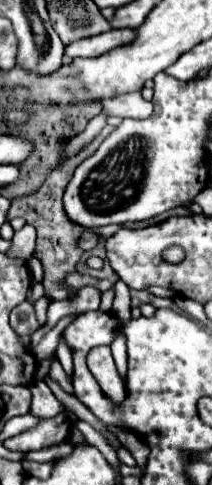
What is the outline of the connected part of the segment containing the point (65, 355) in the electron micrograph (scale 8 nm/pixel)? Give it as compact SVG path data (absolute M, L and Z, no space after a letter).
M61 334L61 338L59 338L59 346L57 346L57 358L61 360L61 366L63 366L63 370L67 372L67 376L71 376L71 372L73 372L71 350L69 350L69 346L67 346L65 338L63 338L63 334Z

